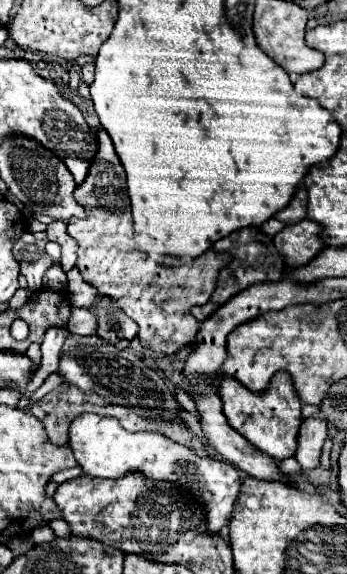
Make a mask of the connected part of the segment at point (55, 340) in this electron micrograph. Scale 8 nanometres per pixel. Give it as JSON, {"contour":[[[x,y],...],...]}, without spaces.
{"contour":[[[66,325],[64,327],[50,327],[46,333],[44,333],[44,341],[42,341],[42,363],[40,363],[40,369],[36,371],[36,381],[32,381],[32,389],[28,391],[28,397],[24,397],[24,401],[18,403],[20,409],[28,407],[28,399],[30,395],[44,383],[44,379],[56,371],[56,365],[58,365],[58,359],[60,359],[60,349],[62,349],[62,343],[64,339],[68,337],[68,329]]]}

